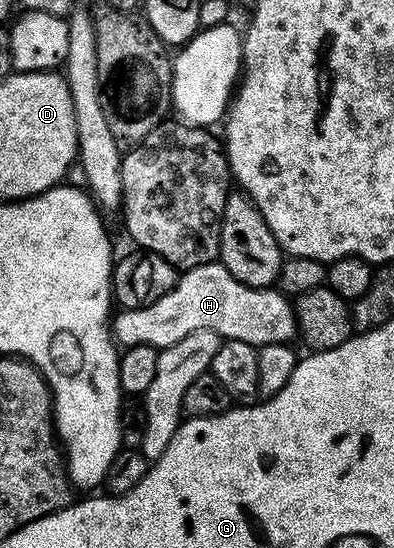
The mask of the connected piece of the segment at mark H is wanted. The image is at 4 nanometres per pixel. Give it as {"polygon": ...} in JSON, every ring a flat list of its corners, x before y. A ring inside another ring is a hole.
{"polygon":[[204,263,185,269,169,291,163,293,159,299,146,305,144,308,121,309,111,319,111,335,123,347,148,344,161,350,170,345,175,345,188,334,196,330,212,330,222,339,239,340,255,346,263,344,284,344,299,335,298,317,291,297,277,287,253,288,238,282,236,278,220,263]]}

